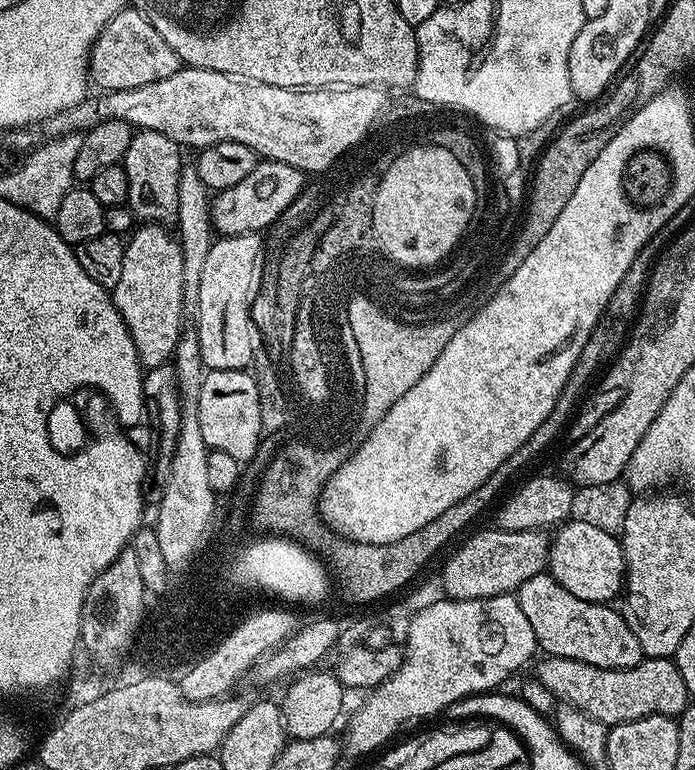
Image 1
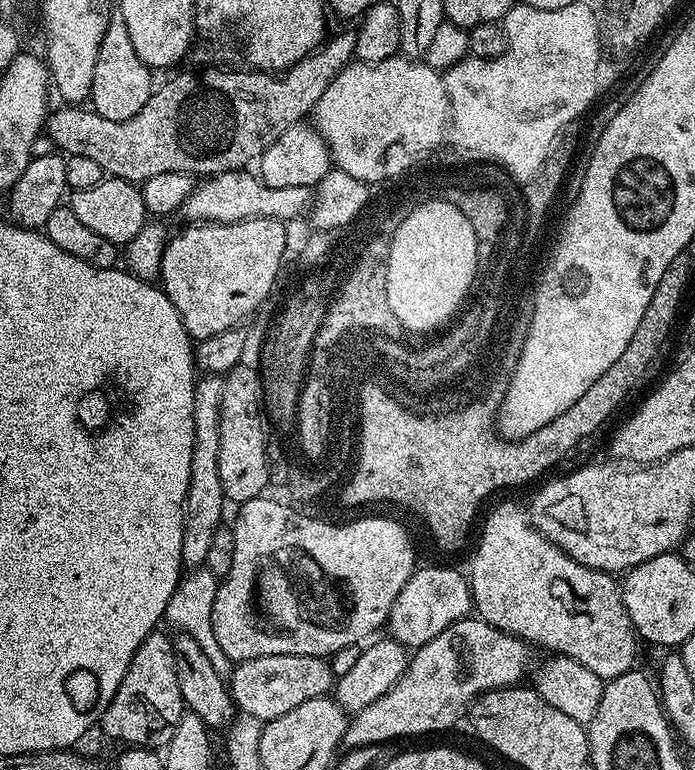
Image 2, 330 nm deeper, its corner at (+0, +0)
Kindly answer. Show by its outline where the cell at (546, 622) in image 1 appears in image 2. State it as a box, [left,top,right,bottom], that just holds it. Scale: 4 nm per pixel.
[470,504,600,666]

